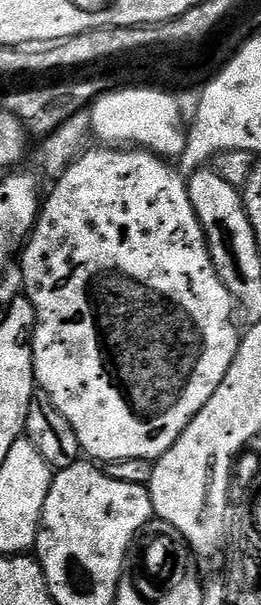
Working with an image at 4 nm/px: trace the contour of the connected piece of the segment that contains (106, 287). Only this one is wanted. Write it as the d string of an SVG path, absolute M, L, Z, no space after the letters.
M96 145L93 151L90 151L90 149L85 150L73 158L69 166L61 170L58 176L60 176L60 180L53 185L52 192L49 195L47 192L40 208L40 216L36 218L36 226L32 228L31 235L28 236L18 255L18 260L20 259L20 275L24 278L22 291L23 294L28 296L36 310L36 328L32 331L32 360L34 361L36 382L39 390L47 395L48 400L58 409L58 413L62 413L62 417L66 417L66 421L70 421L70 429L74 429L74 433L78 433L81 452L89 460L99 461L101 464L122 461L130 457L155 461L166 453L166 449L170 449L170 445L174 445L174 441L178 441L178 437L186 429L186 425L190 425L190 421L204 408L206 401L210 401L210 397L214 397L214 389L218 389L218 385L222 385L222 381L238 353L242 338L241 328L236 328L236 315L238 319L236 300L232 298L230 289L226 289L222 277L218 277L218 269L210 257L208 243L204 239L204 230L194 213L194 205L190 201L190 193L188 192L185 176L169 160L156 155L152 151L145 151L143 149L117 149L112 145Z

